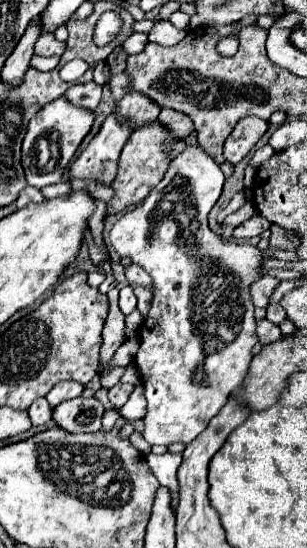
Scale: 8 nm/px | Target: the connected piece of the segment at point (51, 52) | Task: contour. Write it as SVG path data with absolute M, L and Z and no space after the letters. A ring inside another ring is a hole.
M42 33L40 39L36 41L36 47L34 47L34 53L40 57L54 57L54 55L60 57L64 51L66 51L66 43L58 41L50 33Z

